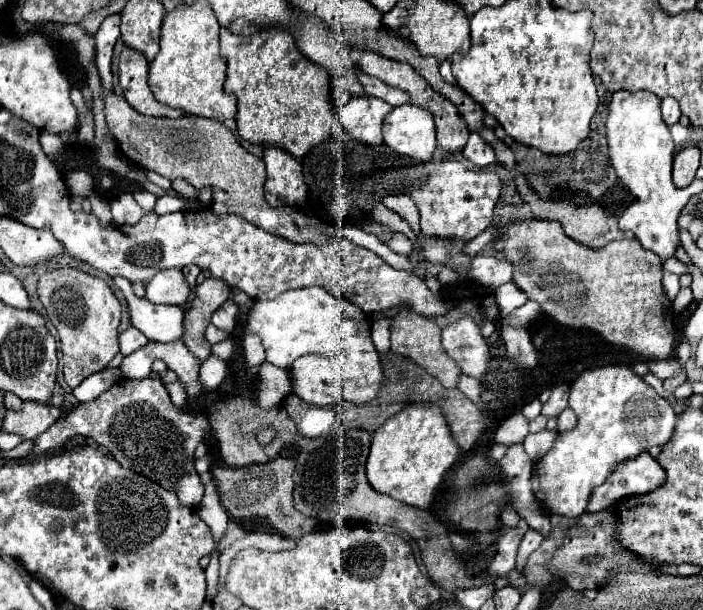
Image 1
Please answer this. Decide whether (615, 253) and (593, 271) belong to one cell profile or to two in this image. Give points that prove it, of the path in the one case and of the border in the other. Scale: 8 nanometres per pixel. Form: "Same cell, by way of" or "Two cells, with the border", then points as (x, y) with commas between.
Same cell, by way of (605, 261)

